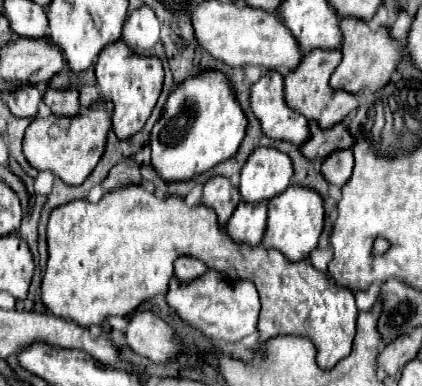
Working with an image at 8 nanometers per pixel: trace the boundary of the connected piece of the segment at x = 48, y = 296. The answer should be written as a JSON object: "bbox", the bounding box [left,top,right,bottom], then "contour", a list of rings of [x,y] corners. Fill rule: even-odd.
{"bbox":[42,184,358,368],"contour":[[[126,184],[122,188],[110,190],[96,204],[88,200],[72,200],[52,210],[48,222],[48,266],[42,278],[42,302],[52,314],[72,318],[80,326],[100,324],[106,316],[112,314],[128,316],[144,300],[168,292],[168,280],[172,280],[174,276],[174,262],[184,254],[196,254],[198,260],[202,260],[208,268],[220,270],[230,280],[248,278],[256,284],[262,302],[258,320],[258,342],[282,334],[306,336],[318,348],[316,360],[320,368],[332,368],[338,360],[350,354],[358,318],[352,290],[338,288],[326,272],[320,272],[312,266],[310,258],[300,260],[300,264],[288,264],[288,260],[284,260],[284,256],[280,256],[276,248],[264,248],[264,244],[248,248],[248,244],[236,244],[222,230],[222,226],[218,224],[218,216],[216,212],[212,212],[212,208],[188,208],[182,196],[158,198],[156,194],[146,192],[142,184]]]}

